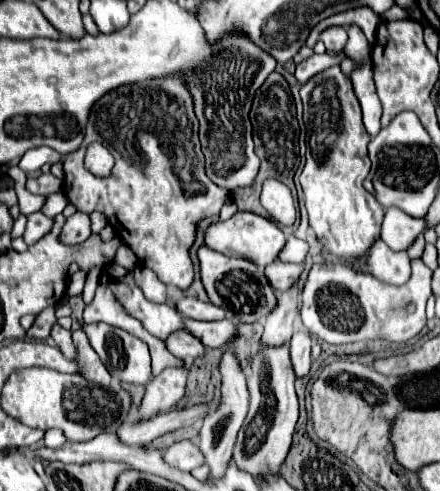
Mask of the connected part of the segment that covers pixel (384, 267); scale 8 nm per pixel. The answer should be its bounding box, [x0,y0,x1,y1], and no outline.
[355,238,411,284]

